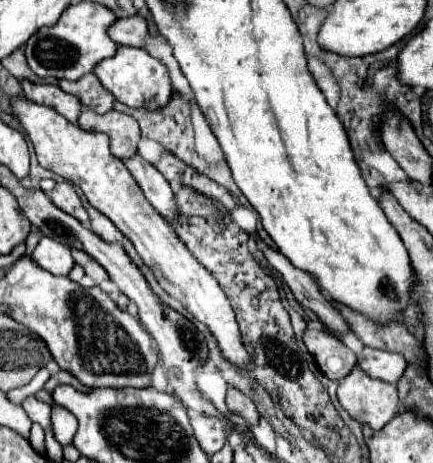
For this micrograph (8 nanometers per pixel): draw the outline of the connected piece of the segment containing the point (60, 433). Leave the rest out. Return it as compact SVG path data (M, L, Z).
M53 403L51 405L51 431L53 431L53 437L59 441L59 445L65 447L73 441L73 435L77 431L77 419L67 409Z

